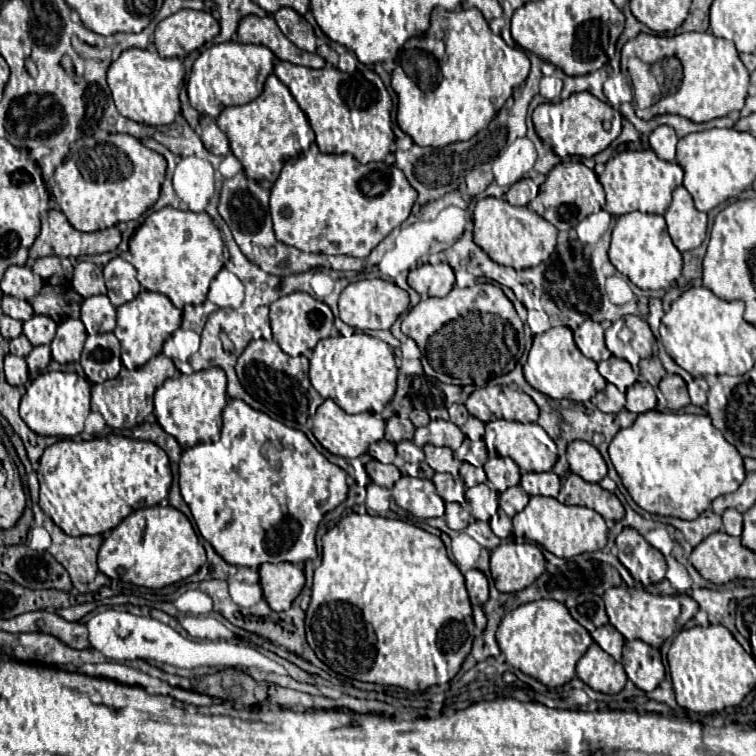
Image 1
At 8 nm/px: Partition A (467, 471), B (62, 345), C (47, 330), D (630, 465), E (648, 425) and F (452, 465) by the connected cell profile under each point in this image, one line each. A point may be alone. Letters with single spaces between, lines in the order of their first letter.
A
B
C
D E
F

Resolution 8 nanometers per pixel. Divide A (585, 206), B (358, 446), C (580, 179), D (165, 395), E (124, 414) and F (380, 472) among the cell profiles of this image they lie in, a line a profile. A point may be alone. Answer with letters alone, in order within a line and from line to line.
A C
B
D
E
F

